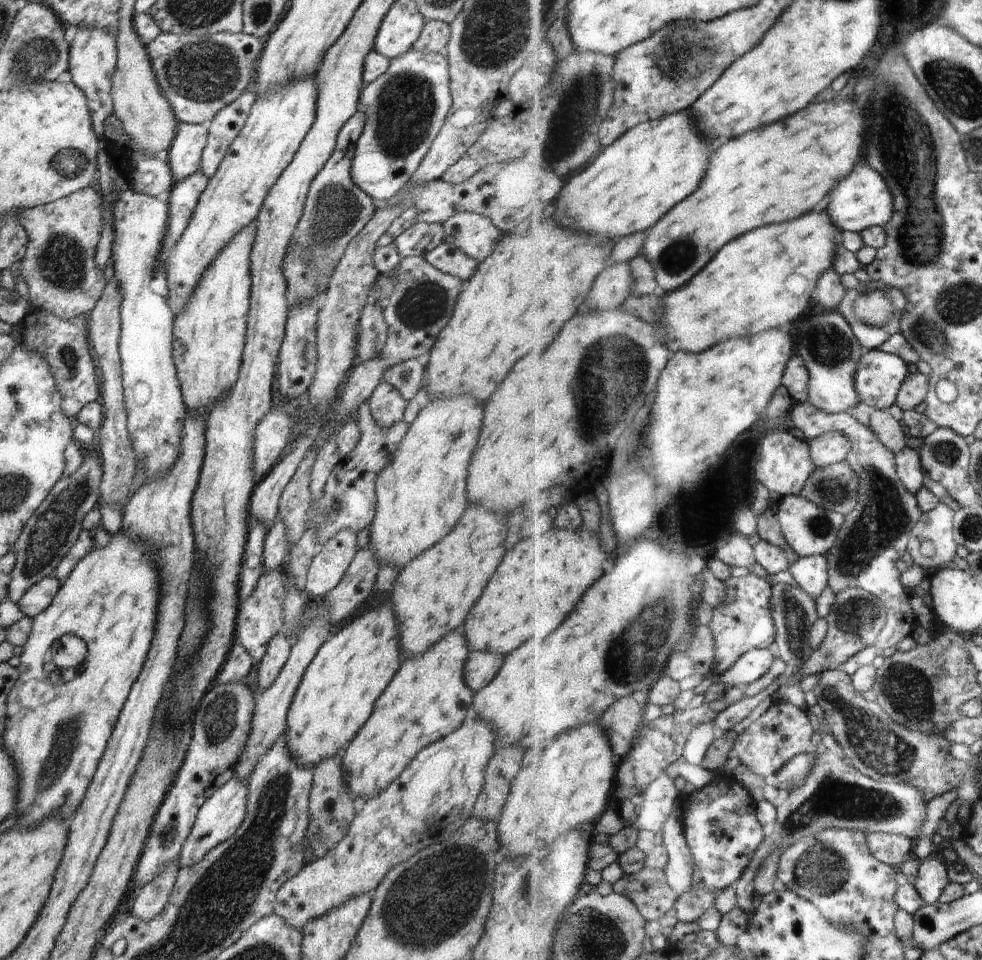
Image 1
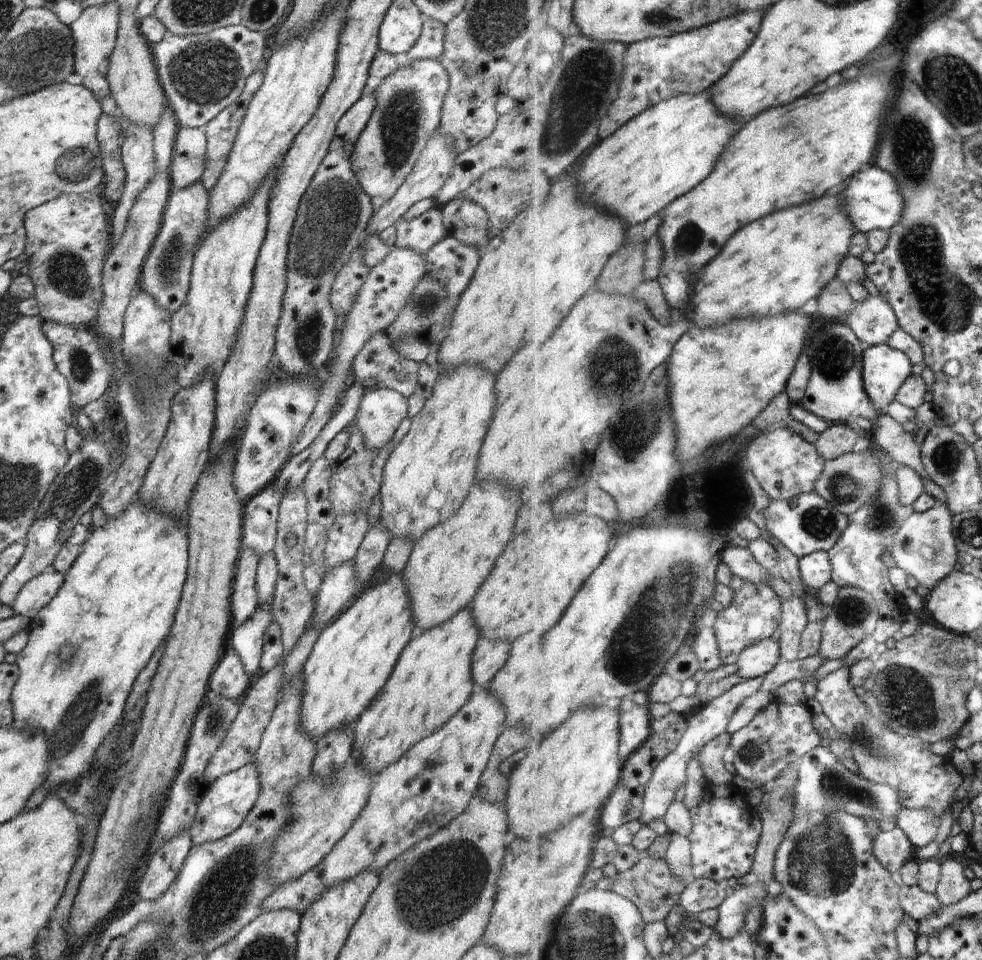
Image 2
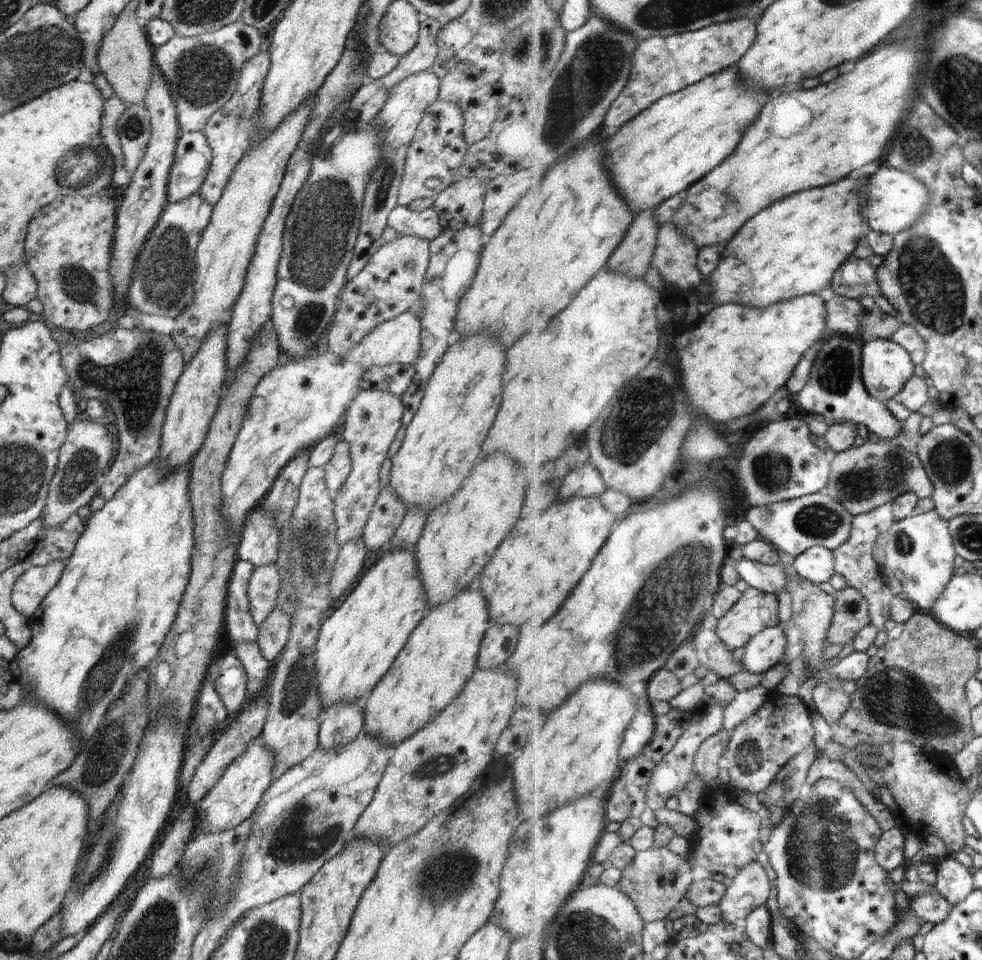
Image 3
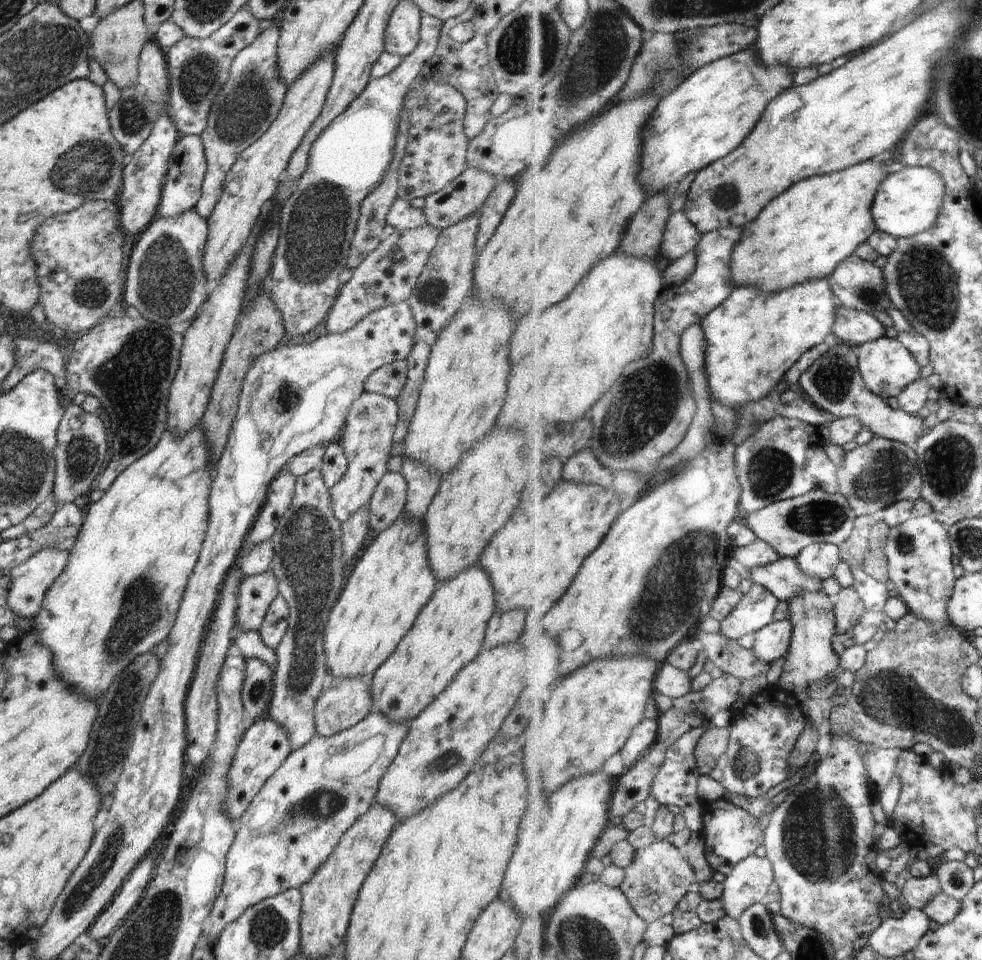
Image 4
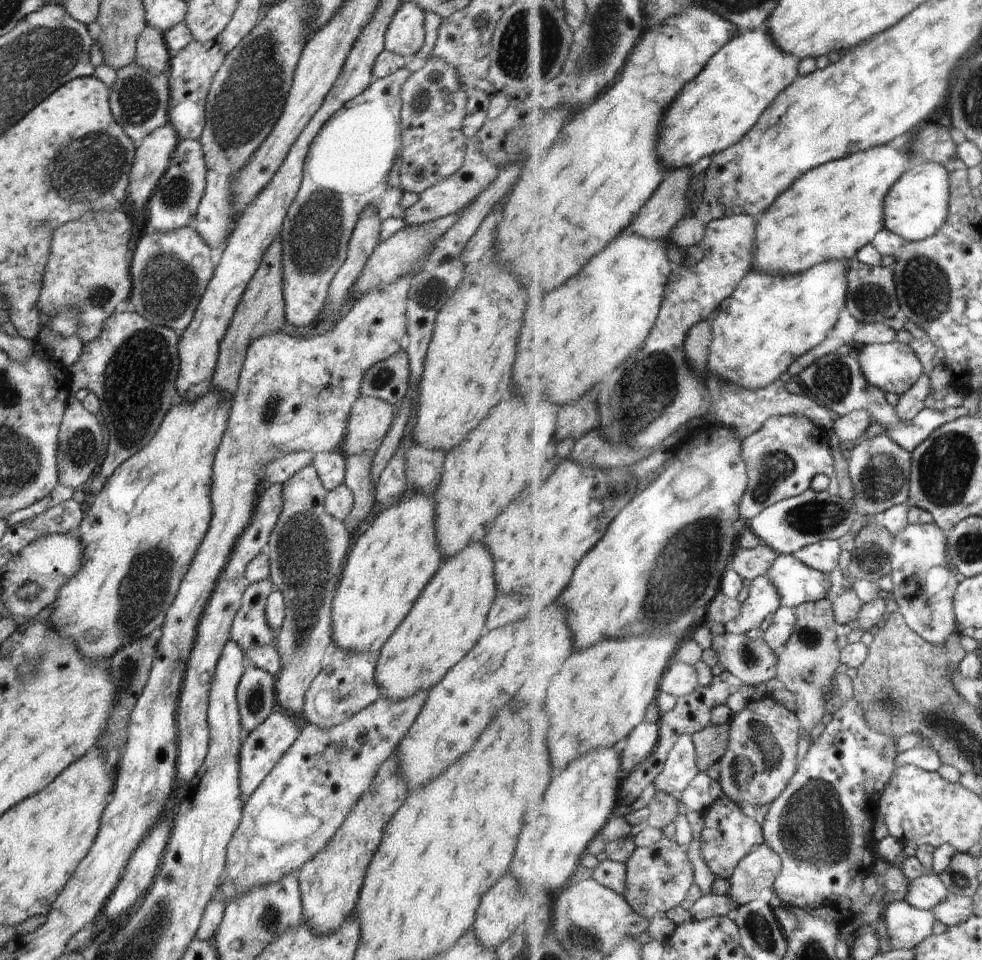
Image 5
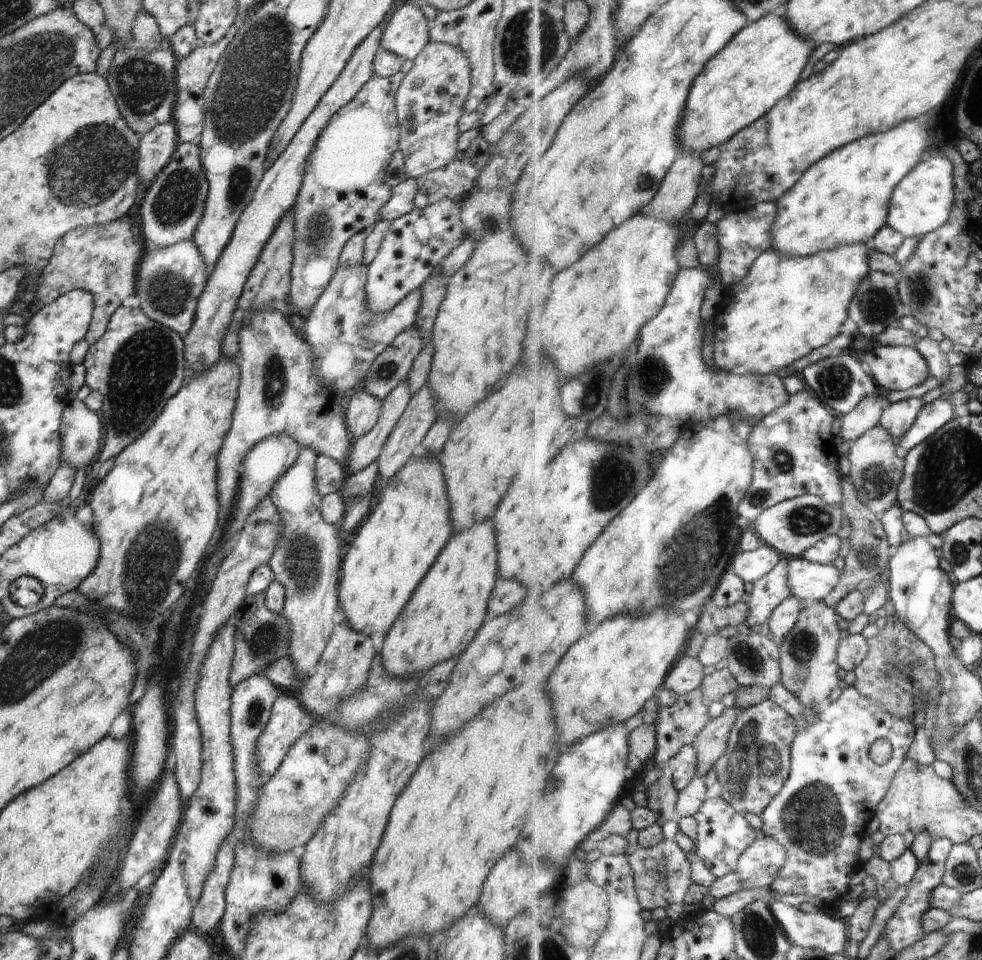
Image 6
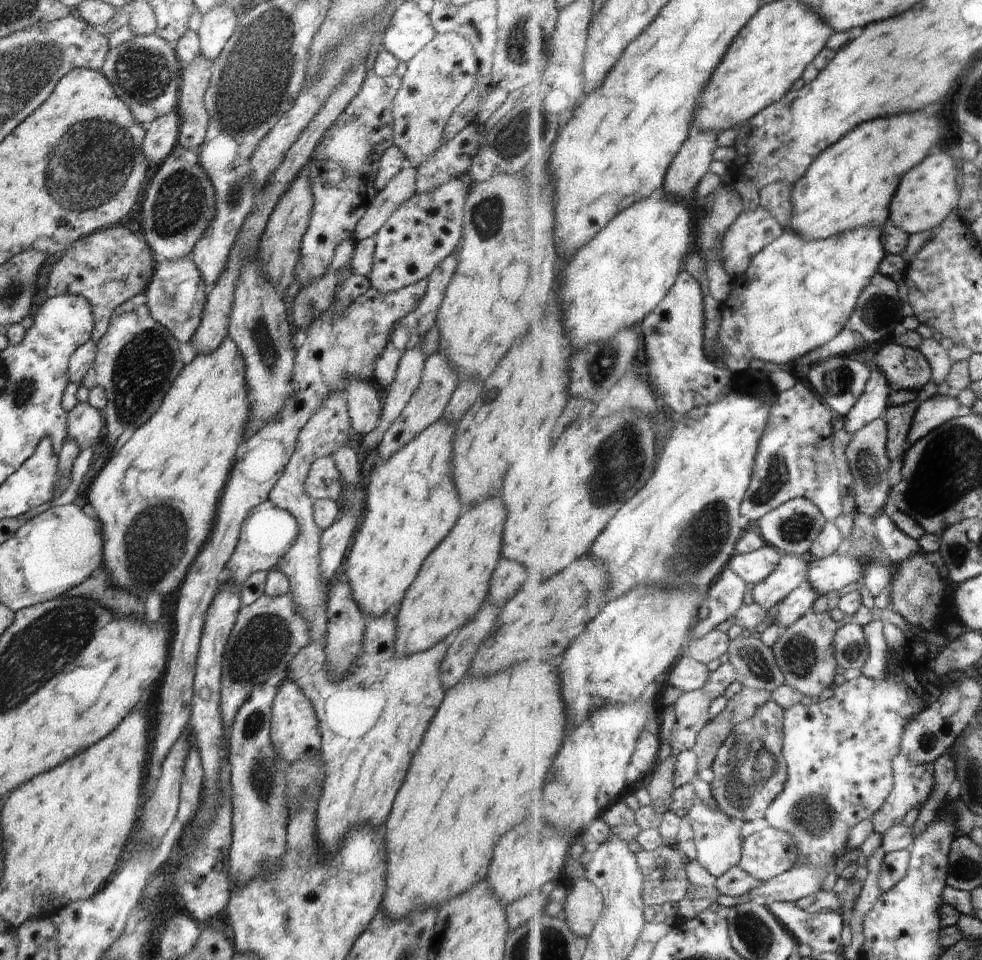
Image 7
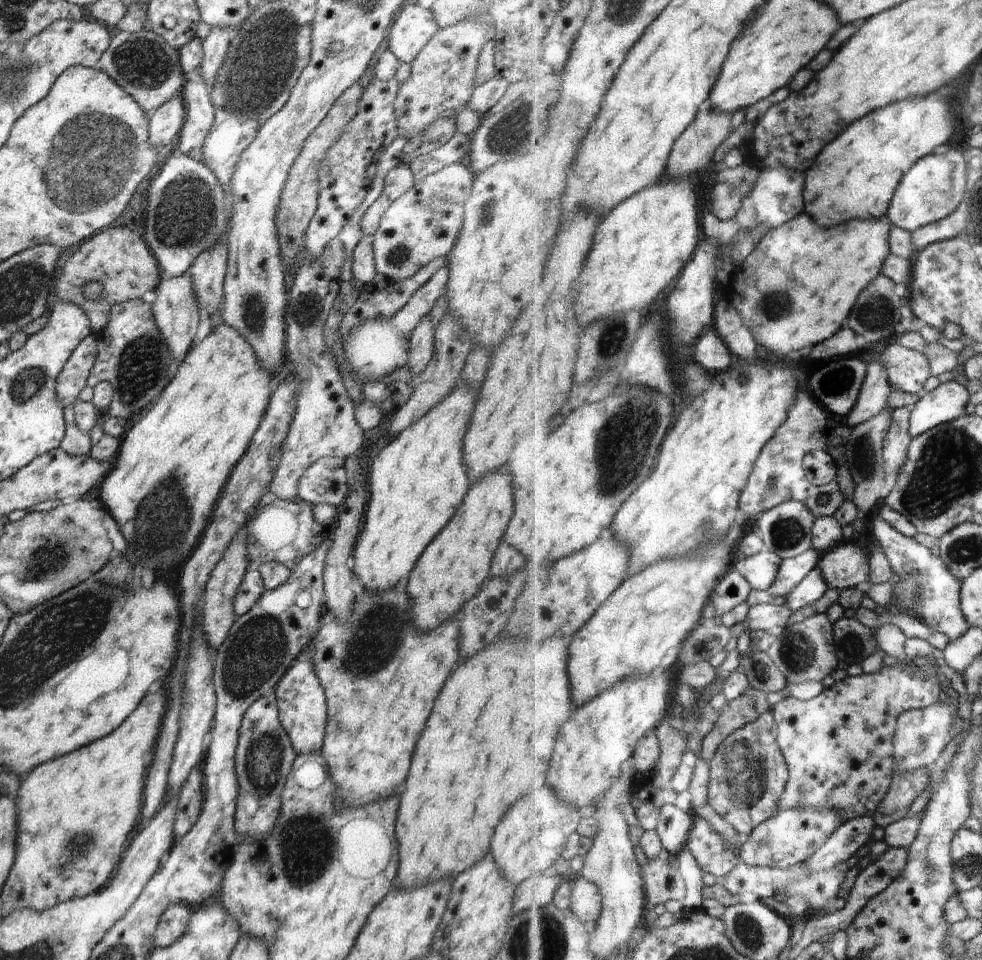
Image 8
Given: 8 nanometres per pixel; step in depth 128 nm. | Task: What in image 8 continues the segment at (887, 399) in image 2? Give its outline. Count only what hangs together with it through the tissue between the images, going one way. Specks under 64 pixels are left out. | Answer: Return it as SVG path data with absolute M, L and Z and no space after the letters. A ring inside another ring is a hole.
M902 344L889 345L881 354L882 364L888 369L894 389L925 397L926 382L932 378L931 360L926 353Z

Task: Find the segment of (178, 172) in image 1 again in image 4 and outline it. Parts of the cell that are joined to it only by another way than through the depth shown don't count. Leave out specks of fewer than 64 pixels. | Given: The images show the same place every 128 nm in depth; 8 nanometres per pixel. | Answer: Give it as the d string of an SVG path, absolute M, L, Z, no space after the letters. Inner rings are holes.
M198 135L180 136L167 163L168 169L156 218L173 218L196 207L201 196L202 184L207 172L207 161Z

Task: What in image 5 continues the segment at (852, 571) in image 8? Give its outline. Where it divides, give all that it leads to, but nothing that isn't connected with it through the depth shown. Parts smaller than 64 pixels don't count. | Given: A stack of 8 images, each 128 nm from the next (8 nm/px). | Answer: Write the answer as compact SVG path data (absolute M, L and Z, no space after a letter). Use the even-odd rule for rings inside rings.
M780 555L768 576L780 590L784 605L794 609L828 599L832 590L832 576L829 573L807 566L795 555Z

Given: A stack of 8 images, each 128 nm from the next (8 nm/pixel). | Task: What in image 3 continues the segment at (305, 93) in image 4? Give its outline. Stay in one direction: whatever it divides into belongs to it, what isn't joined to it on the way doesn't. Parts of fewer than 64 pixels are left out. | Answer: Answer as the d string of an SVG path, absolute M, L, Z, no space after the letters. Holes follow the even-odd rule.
M312 96L306 104L300 104L296 112L284 118L284 124L278 124L270 136L246 152L246 156L236 163L220 200L213 206L210 224L204 229L196 249L194 296L192 302L174 318L175 328L171 333L185 364L196 356L212 328L228 326L230 322L232 308L244 290L244 278L248 274L260 230L280 190L288 159L298 148L304 126L310 120L310 112L316 104L314 100L315 96Z

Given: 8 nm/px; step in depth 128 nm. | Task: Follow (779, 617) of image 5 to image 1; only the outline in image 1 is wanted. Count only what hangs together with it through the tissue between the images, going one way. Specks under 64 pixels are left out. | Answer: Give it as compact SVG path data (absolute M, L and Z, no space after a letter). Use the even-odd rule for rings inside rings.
M754 649L744 655L744 660L740 660L740 664L736 664L736 668L732 668L732 672L726 672L718 676L716 680L724 684L754 684L760 678L766 676L774 662L776 662L774 652L767 649Z

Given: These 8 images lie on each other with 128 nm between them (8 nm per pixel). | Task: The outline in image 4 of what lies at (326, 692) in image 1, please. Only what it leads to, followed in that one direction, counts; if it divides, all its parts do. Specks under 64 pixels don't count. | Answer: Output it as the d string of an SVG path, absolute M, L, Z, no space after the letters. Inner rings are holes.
M405 510L390 528L380 532L370 546L362 550L353 567L330 612L324 634L326 665L332 677L373 674L392 655L436 588L436 578L428 566L425 522Z

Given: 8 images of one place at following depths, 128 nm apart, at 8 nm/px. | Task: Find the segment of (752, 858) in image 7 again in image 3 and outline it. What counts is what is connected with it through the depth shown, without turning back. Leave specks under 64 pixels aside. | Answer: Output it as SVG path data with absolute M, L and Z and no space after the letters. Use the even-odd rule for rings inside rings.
M759 861L744 868L738 878L733 878L720 904L726 922L738 924L757 908L766 906L774 890L772 882L765 865Z

